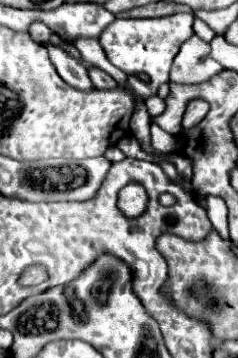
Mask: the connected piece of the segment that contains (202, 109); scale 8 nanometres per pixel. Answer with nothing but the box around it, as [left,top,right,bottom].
[184,98,209,130]

